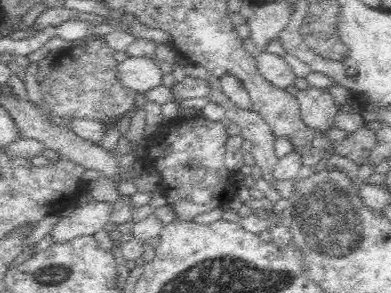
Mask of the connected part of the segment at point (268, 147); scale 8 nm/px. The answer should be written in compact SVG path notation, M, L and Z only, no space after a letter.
M189 64L183 68L185 70L185 76L191 76L193 78L205 79L207 81L207 85L209 85L209 92L207 92L207 99L211 102L217 103L225 107L226 120L228 120L231 124L239 126L241 128L241 135L244 140L251 142L252 154L255 157L255 163L257 167L261 169L262 179L271 186L273 191L277 191L279 193L279 197L281 199L288 199L294 196L294 184L292 182L283 182L279 179L275 179L275 167L280 160L274 152L274 138L275 135L271 130L271 127L266 123L266 120L252 108L241 108L239 104L233 102L226 94L222 91L222 82L220 78L213 76L206 68L202 66Z

